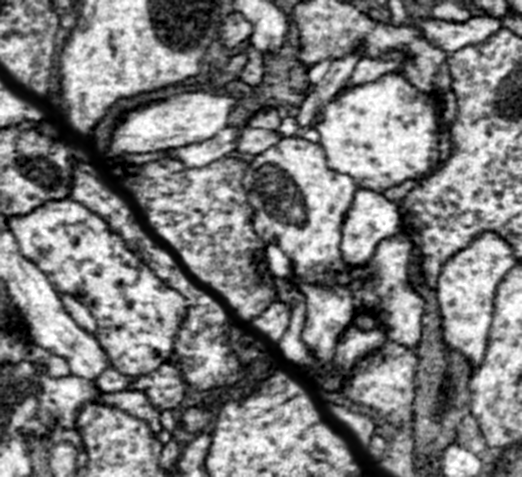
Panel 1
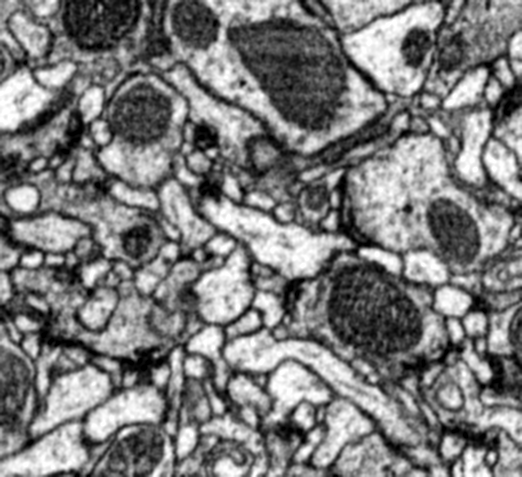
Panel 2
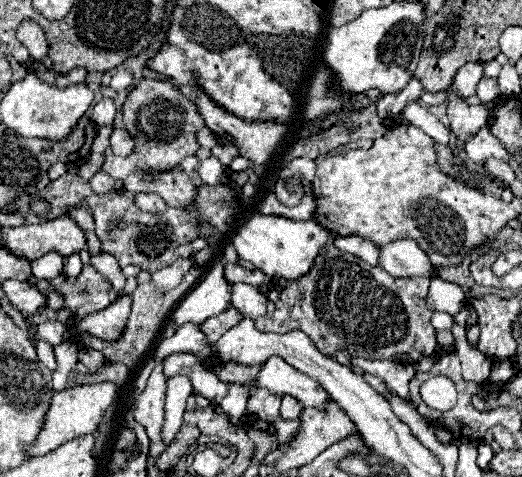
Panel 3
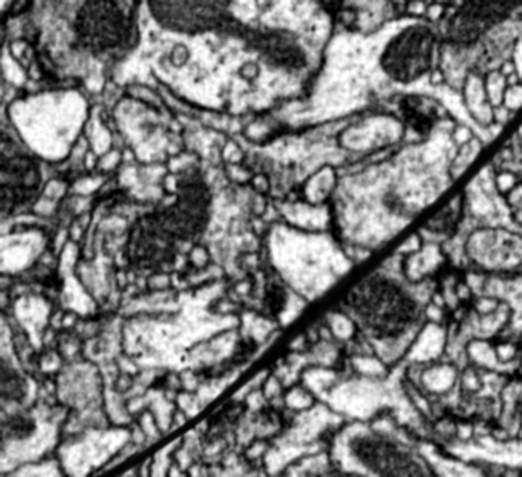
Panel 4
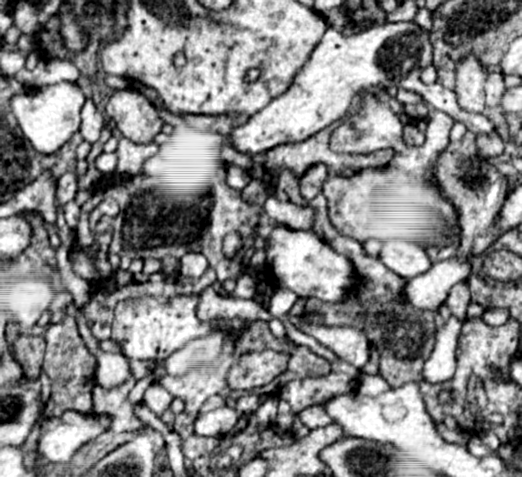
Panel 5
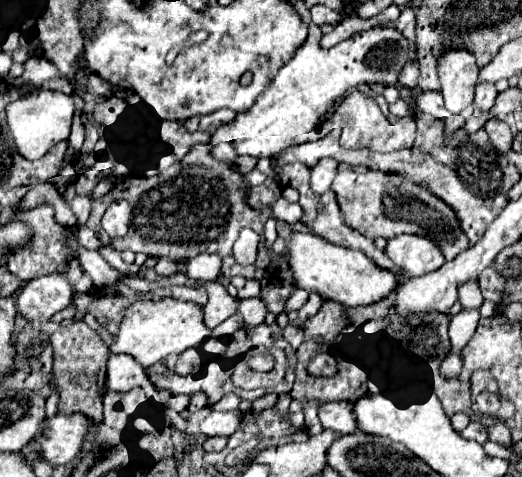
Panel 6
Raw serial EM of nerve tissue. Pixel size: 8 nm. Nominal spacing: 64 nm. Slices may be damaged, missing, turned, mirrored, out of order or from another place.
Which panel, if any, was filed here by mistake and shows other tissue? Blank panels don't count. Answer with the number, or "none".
1

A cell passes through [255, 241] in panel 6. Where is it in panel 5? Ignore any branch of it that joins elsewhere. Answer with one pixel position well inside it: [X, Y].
[232, 243]

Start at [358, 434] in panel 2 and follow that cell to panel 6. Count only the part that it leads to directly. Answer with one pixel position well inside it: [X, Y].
[291, 464]

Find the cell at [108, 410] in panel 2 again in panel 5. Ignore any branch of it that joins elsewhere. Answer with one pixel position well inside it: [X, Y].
[61, 438]

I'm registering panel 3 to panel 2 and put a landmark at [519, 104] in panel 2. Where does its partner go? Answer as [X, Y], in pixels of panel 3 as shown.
[510, 100]

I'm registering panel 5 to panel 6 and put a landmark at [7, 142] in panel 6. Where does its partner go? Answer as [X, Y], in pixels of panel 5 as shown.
[19, 140]

